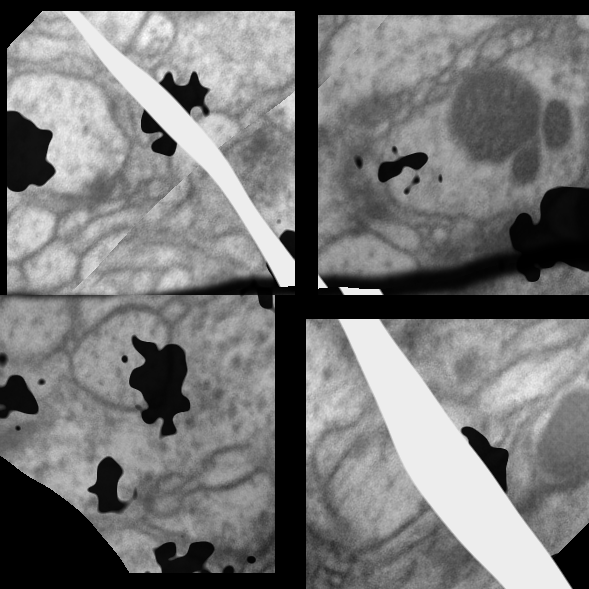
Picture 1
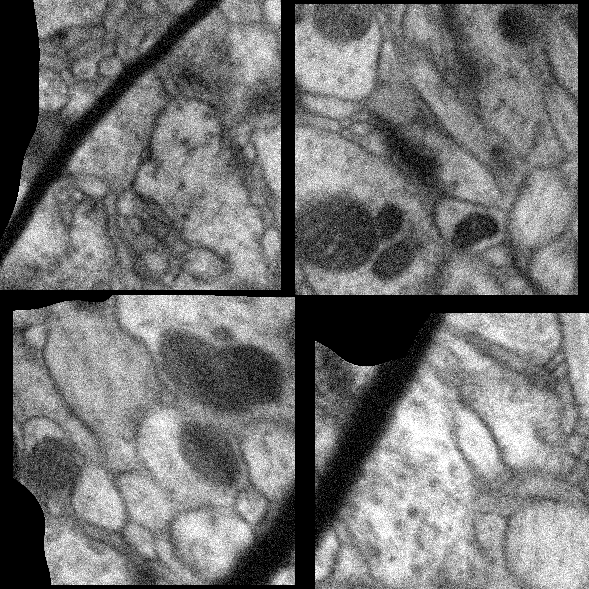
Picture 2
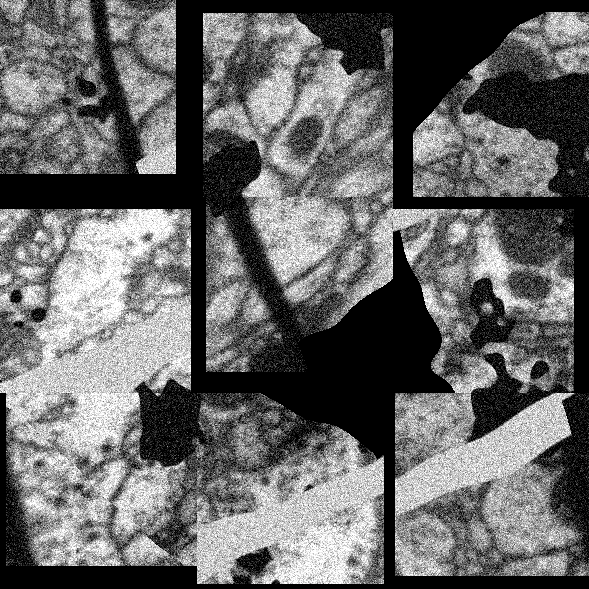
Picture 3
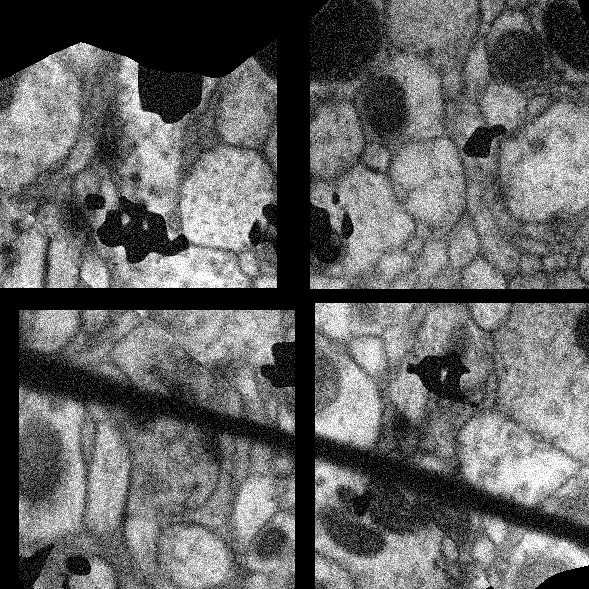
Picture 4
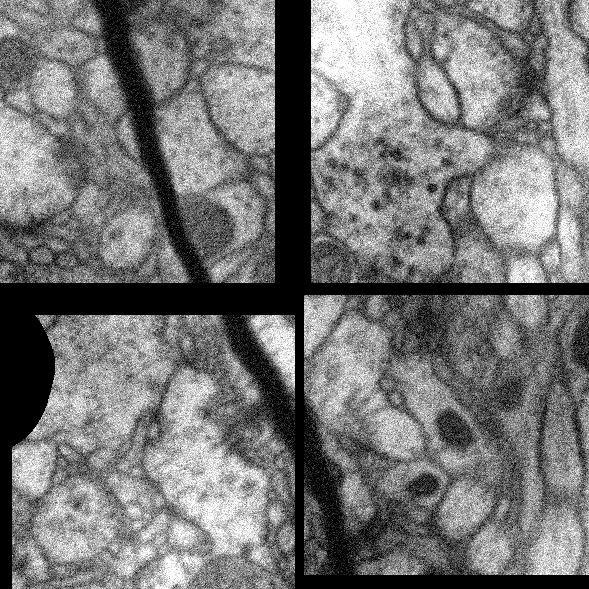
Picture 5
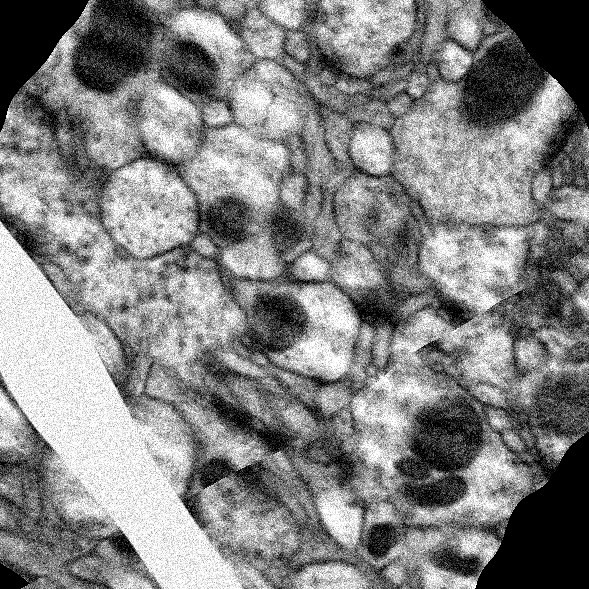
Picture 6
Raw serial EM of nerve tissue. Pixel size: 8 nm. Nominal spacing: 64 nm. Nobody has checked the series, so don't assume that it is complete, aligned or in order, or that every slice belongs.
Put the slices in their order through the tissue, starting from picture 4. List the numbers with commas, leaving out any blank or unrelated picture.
4, 6, 2, 1, 3, 5

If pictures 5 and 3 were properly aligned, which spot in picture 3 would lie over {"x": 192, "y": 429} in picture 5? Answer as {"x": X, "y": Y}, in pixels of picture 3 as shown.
{"x": 127, "y": 239}

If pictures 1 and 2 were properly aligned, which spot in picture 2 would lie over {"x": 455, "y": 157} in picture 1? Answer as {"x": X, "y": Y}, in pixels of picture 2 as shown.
{"x": 329, "y": 182}

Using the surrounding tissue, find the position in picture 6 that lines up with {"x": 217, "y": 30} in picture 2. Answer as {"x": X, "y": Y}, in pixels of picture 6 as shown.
{"x": 353, "y": 227}

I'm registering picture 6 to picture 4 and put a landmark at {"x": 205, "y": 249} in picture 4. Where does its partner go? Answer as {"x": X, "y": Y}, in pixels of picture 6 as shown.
{"x": 161, "y": 256}

